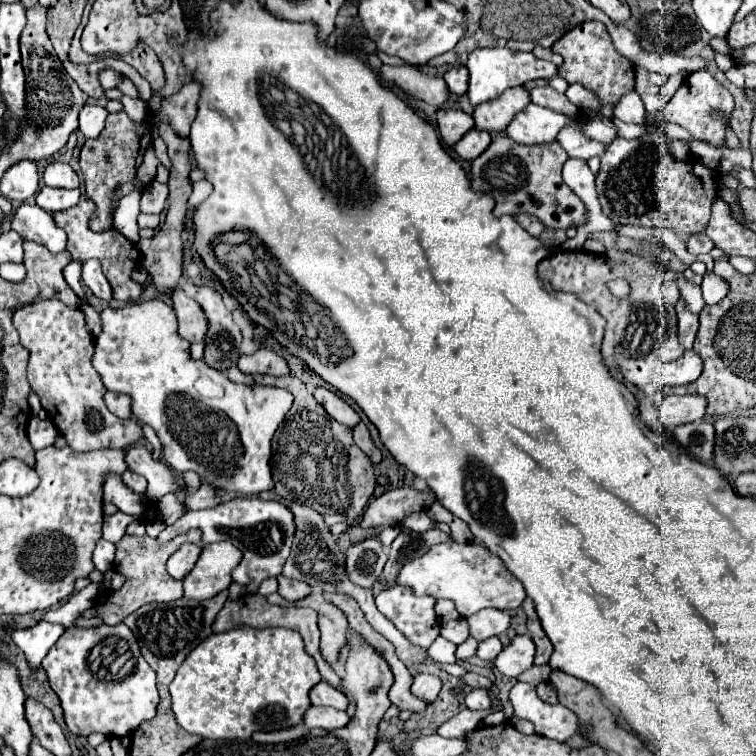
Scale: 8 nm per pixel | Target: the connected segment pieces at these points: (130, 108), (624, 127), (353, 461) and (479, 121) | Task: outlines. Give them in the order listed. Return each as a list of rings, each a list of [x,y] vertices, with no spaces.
[[[124,95],[120,101],[123,104],[124,111],[132,120],[141,120],[141,117],[143,117],[141,111],[146,110],[146,104],[143,100]]]
[[[613,120],[617,124],[617,130],[621,136],[629,136],[629,138],[641,138],[643,134],[647,134],[645,126],[637,126],[637,124],[625,124],[621,120]]]
[[[255,376],[255,382],[261,386],[285,388],[295,398],[271,444],[271,470],[275,480],[275,492],[281,498],[303,502],[305,506],[311,506],[319,512],[345,514],[349,522],[359,518],[375,492],[377,478],[371,460],[355,446],[353,430],[335,422],[297,378]]]
[[[511,88],[505,90],[499,98],[491,102],[483,102],[475,106],[473,118],[475,118],[475,128],[477,130],[487,130],[487,132],[503,132],[511,118],[521,112],[529,104],[529,92],[521,88]]]

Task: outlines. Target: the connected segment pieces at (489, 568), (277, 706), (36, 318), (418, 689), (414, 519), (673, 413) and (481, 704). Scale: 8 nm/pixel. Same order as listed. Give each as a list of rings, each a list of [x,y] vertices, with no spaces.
[[[449,540],[429,548],[425,556],[417,558],[409,566],[403,566],[397,584],[411,586],[415,594],[427,594],[433,598],[451,600],[461,618],[467,618],[483,608],[515,610],[525,600],[523,584],[507,570],[501,558],[497,558],[479,542],[457,544],[455,540]]]
[[[239,626],[239,628],[231,628],[227,632],[219,632],[219,634],[211,634],[209,638],[205,638],[205,642],[201,642],[199,646],[195,646],[189,656],[183,660],[181,668],[177,670],[177,676],[173,678],[169,690],[171,690],[171,700],[173,700],[173,714],[177,718],[177,724],[187,730],[189,734],[199,734],[201,738],[227,738],[227,740],[247,740],[251,738],[253,732],[257,730],[281,730],[281,728],[289,728],[289,726],[297,726],[297,724],[303,724],[303,710],[307,710],[307,706],[311,704],[309,702],[309,690],[321,680],[319,676],[319,670],[315,666],[315,660],[305,652],[303,648],[303,638],[289,630],[289,628],[249,628],[249,626]]]
[[[41,300],[31,306],[23,306],[13,314],[13,326],[17,328],[21,336],[21,346],[29,350],[30,357],[27,366],[27,378],[31,390],[39,396],[41,406],[49,412],[51,422],[57,426],[59,434],[67,440],[67,446],[71,446],[77,452],[87,452],[87,450],[97,450],[97,448],[119,448],[127,450],[129,446],[135,446],[141,442],[143,432],[141,424],[131,418],[131,420],[121,420],[115,418],[107,406],[103,406],[103,394],[107,392],[99,374],[91,366],[91,356],[95,352],[95,340],[93,336],[85,330],[85,318],[81,310],[71,310],[69,306],[63,306],[59,300]]]
[[[417,674],[417,676],[413,678],[411,692],[413,692],[417,698],[421,698],[423,702],[435,702],[441,686],[443,686],[441,678],[437,678],[437,676],[433,676],[433,674]]]
[[[421,510],[421,512],[412,513],[405,520],[401,521],[399,525],[409,528],[413,535],[419,535],[435,528],[437,523],[427,516],[425,510]]]
[[[697,394],[687,396],[665,396],[659,406],[659,422],[665,432],[671,432],[675,426],[695,422],[705,416],[707,400]]]
[[[483,688],[471,690],[469,694],[465,694],[465,704],[467,704],[467,708],[471,708],[471,710],[487,710],[487,708],[491,708],[489,692],[483,690]]]

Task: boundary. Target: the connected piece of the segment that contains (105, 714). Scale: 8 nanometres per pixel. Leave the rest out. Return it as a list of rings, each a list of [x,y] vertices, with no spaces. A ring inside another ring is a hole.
[[[125,624],[117,626],[97,626],[97,628],[69,628],[61,634],[61,638],[51,646],[47,656],[43,658],[43,668],[47,672],[49,684],[53,692],[61,700],[63,716],[67,728],[77,736],[89,736],[91,732],[101,732],[105,736],[125,736],[139,728],[141,722],[155,718],[155,710],[159,704],[159,692],[155,682],[153,668],[139,654],[139,646],[135,636]],[[109,636],[117,636],[133,648],[133,656],[137,658],[137,666],[133,670],[133,682],[101,682],[89,670],[89,654],[93,646],[103,642]]]

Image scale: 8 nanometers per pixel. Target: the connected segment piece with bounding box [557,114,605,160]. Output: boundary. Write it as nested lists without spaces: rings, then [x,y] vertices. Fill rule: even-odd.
[[[577,114],[577,116],[569,116],[569,120],[571,120],[571,124],[561,128],[561,132],[557,134],[557,142],[565,148],[565,152],[571,158],[581,158],[581,160],[601,156],[605,152],[605,144],[587,138],[581,130],[581,126],[585,124],[585,118],[581,114]]]

